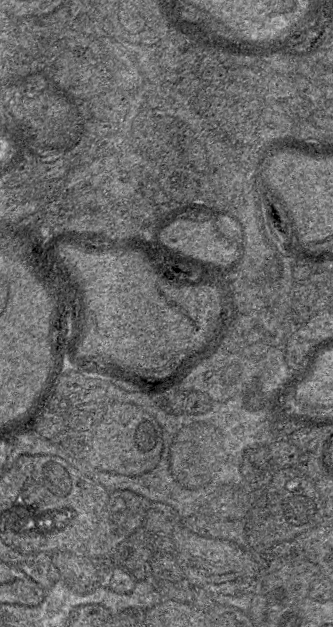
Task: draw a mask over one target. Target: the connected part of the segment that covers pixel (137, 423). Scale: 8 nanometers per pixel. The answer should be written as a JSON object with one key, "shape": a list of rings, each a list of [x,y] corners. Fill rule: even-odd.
{"shape":[[[107,402],[105,415],[90,441],[86,463],[94,471],[135,476],[154,469],[162,450],[161,427],[149,413],[132,403]]]}

